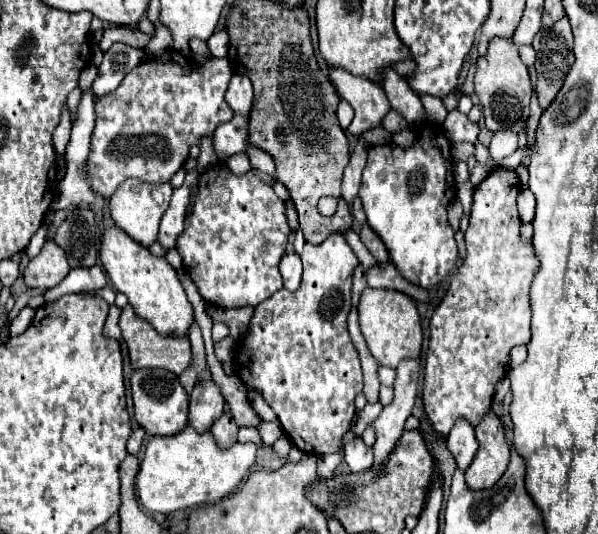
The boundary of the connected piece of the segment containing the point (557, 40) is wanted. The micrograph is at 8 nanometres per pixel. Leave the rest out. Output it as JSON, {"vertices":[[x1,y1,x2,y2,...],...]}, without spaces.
{"vertices":[[563,16,549,30,539,30,533,48,537,52,537,98,545,110,559,92,571,64,573,64,573,34,569,18]]}

